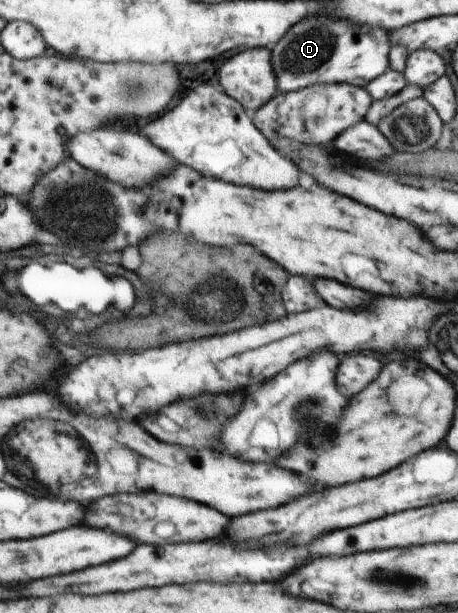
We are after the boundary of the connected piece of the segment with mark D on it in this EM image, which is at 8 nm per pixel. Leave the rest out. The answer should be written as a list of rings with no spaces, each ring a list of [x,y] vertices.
[[[307,17],[299,25],[291,27],[289,33],[273,47],[273,69],[277,77],[279,92],[293,92],[318,84],[350,84],[366,88],[372,80],[380,77],[390,69],[388,56],[390,53],[389,32],[371,25],[357,25],[353,21],[325,21],[321,17]]]

